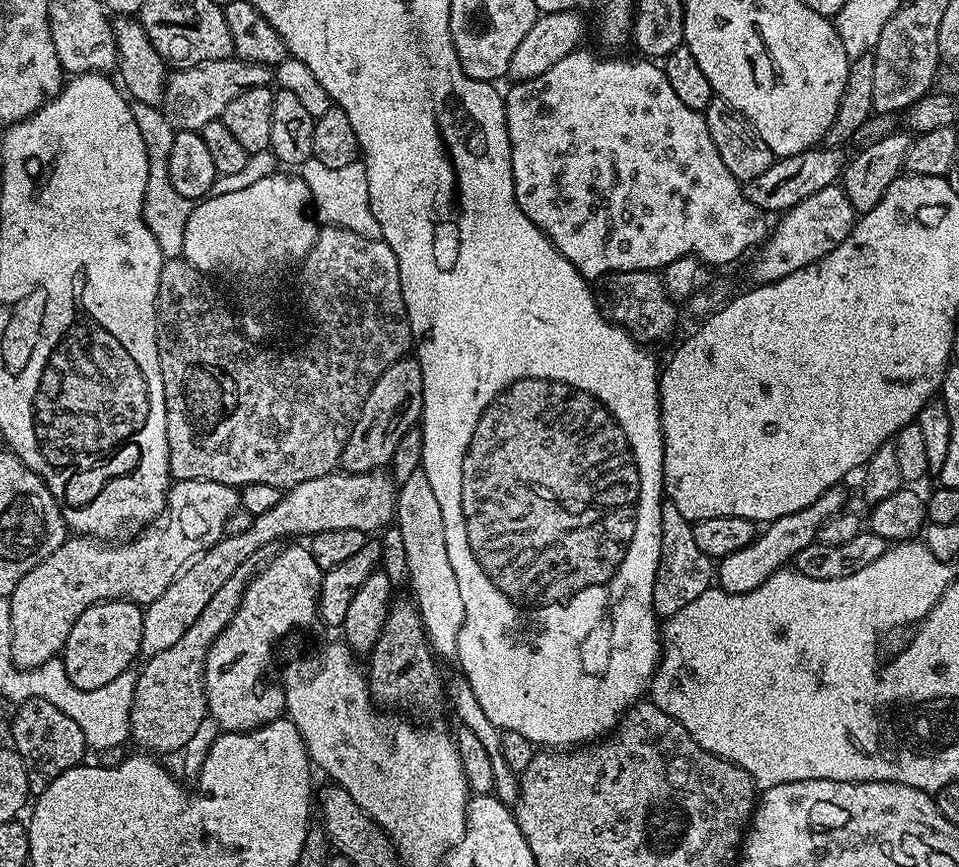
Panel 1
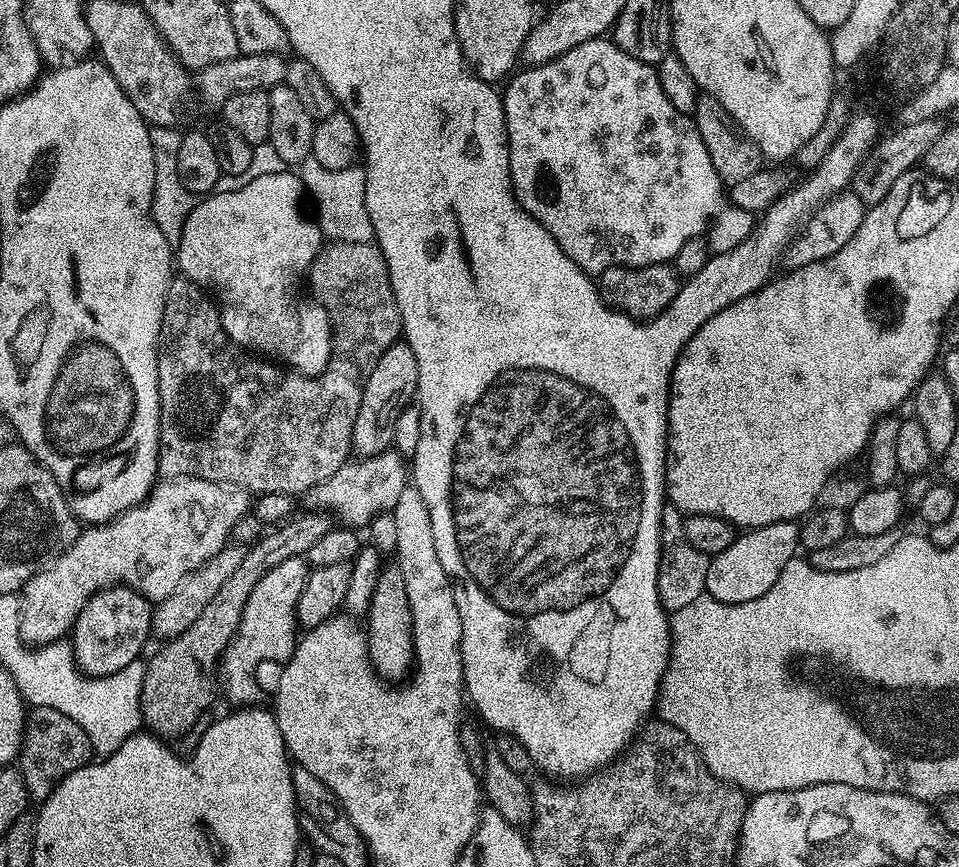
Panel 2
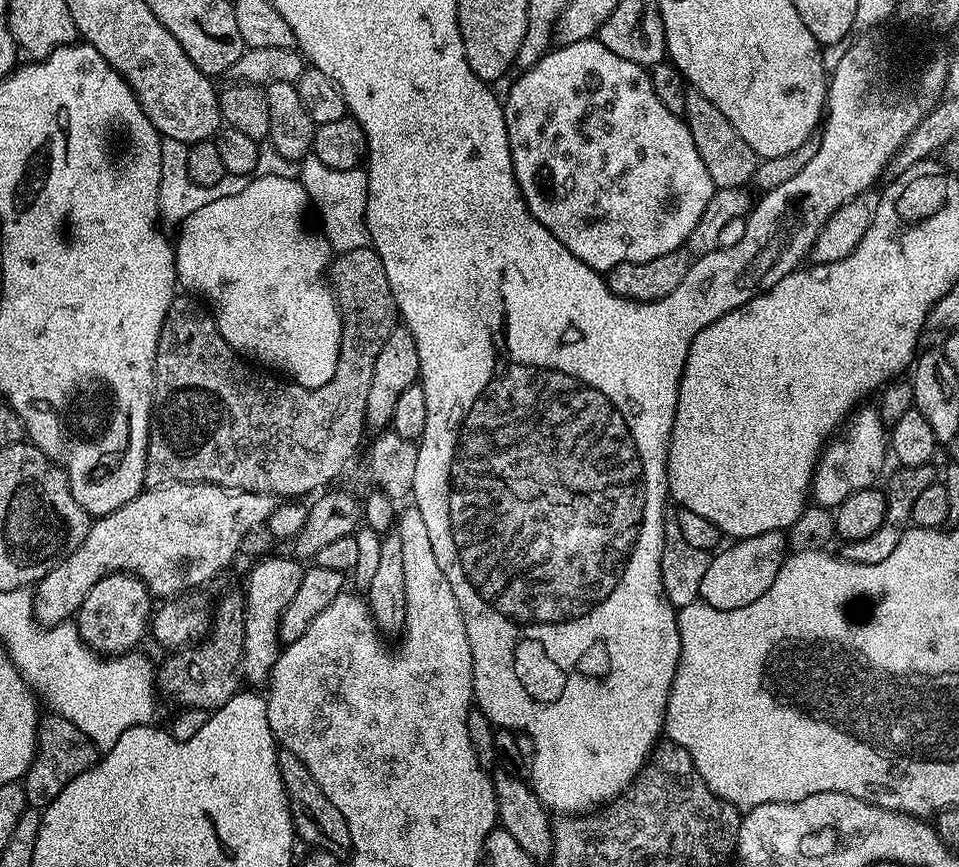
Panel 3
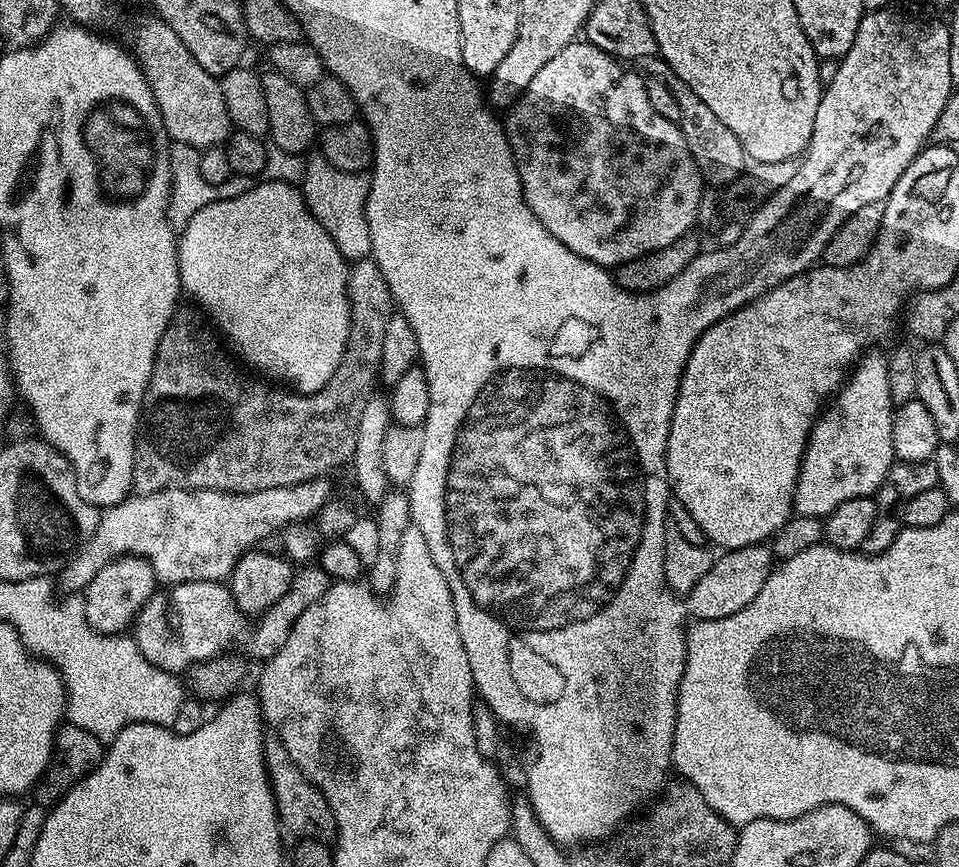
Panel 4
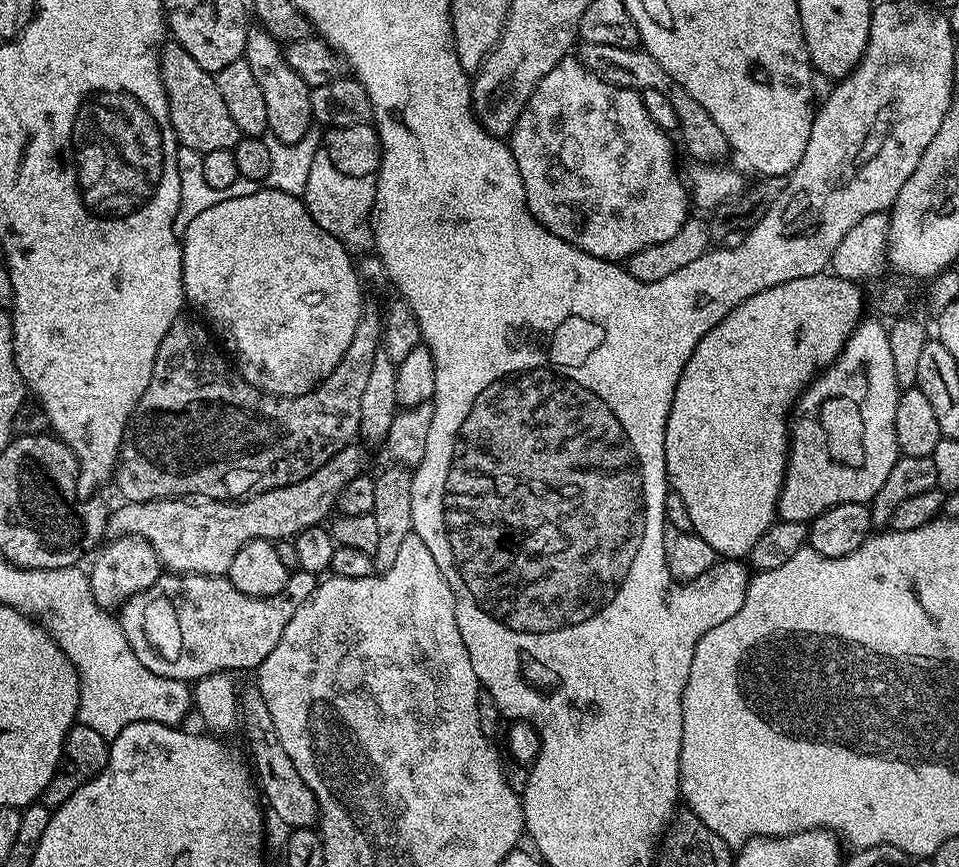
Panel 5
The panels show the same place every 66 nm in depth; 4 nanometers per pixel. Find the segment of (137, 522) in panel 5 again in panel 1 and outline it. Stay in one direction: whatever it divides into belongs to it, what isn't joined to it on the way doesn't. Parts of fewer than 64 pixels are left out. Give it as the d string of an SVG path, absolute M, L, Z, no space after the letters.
M177 480L168 489L168 502L163 513L151 524L139 529L125 544L105 542L95 536L69 535L50 558L38 562L18 586L14 586L8 600L10 606L10 654L19 668L42 666L42 662L55 660L63 653L64 643L74 622L82 610L94 606L99 600L133 600L135 604L147 606L159 598L178 578L180 573L205 552L210 550L225 535L227 519L240 508L240 494L233 485L209 480Z

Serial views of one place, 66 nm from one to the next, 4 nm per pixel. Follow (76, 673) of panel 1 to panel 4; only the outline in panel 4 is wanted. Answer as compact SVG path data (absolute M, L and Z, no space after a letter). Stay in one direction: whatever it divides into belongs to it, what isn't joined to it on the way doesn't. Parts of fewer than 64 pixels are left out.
M119 556L117 560L112 560L106 566L102 566L102 570L98 570L98 574L94 574L88 587L84 589L82 599L86 618L96 632L101 632L107 636L127 633L135 625L136 615L142 610L142 606L146 606L146 602L157 590L158 581L150 562L146 562L141 556Z

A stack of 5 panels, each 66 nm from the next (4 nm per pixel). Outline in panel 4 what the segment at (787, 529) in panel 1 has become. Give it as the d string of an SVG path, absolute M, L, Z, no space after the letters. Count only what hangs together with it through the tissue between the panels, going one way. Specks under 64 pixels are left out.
M767 543L734 548L725 551L715 557L712 569L706 574L698 586L688 593L686 603L696 618L715 618L717 616L729 616L742 606L754 602L758 590L766 582L766 578L772 573L774 567L774 552Z

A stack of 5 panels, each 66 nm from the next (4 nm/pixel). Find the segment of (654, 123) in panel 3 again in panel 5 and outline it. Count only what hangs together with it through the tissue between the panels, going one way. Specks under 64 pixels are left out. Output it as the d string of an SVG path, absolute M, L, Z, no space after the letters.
M566 58L558 62L558 66L554 66L554 70L550 70L550 74L542 78L542 82L538 82L534 94L530 94L518 122L512 128L510 147L514 162L518 162L518 174L522 174L522 186L526 190L526 202L532 217L547 232L553 232L555 236L570 242L576 248L581 248L586 254L594 254L594 258L624 262L646 246L667 242L672 235L678 234L678 230L682 230L682 226L690 219L690 193L685 177L676 169L676 152L672 149L672 139L669 133L657 126L650 114L646 114L644 97L637 89L611 84L600 75L589 72L579 59Z

